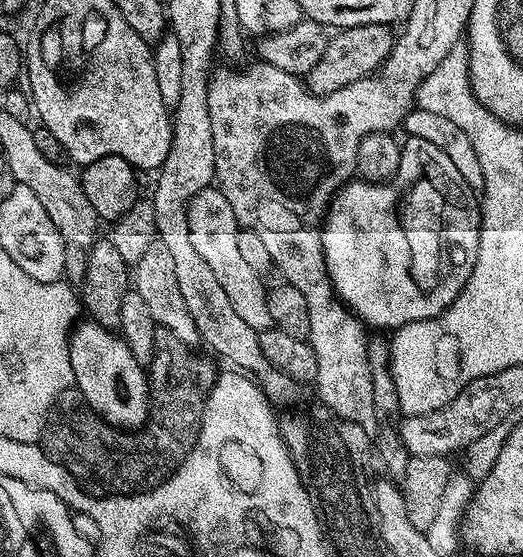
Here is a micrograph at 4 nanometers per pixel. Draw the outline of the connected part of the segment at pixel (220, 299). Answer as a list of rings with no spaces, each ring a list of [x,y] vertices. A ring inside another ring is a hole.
[[[168,21],[169,32],[176,35],[176,39],[182,44],[182,82],[180,83],[180,103],[173,106],[172,109],[172,124],[174,130],[172,131],[172,147],[168,147],[168,159],[164,159],[161,169],[157,170],[156,177],[158,182],[154,185],[154,194],[152,194],[152,200],[154,203],[154,210],[156,211],[156,231],[158,232],[157,240],[164,247],[168,247],[168,252],[172,254],[172,260],[176,266],[176,284],[180,286],[180,295],[184,299],[184,303],[188,306],[188,312],[192,315],[192,323],[196,323],[196,331],[198,332],[199,338],[211,349],[211,354],[219,353],[226,361],[231,361],[235,370],[241,371],[257,381],[258,385],[264,391],[264,395],[270,400],[271,406],[279,407],[278,405],[290,405],[286,407],[294,407],[298,400],[302,397],[303,386],[299,382],[294,381],[284,371],[280,371],[269,361],[264,355],[264,351],[260,347],[260,339],[258,338],[259,330],[248,327],[248,323],[244,323],[244,319],[240,319],[240,315],[236,315],[235,309],[232,307],[232,303],[228,303],[228,295],[224,291],[224,287],[220,287],[220,282],[217,281],[215,273],[208,267],[208,262],[199,255],[196,251],[196,246],[192,244],[192,235],[188,231],[188,207],[190,206],[190,200],[196,195],[200,195],[200,191],[211,188],[215,184],[216,178],[214,175],[214,168],[216,167],[216,147],[212,147],[212,119],[208,115],[208,87],[210,86],[208,78],[211,76],[212,68],[210,69],[210,60],[216,57],[216,50],[218,48],[218,29],[210,29],[210,25],[206,25],[206,29],[198,29],[198,25],[178,25],[178,21]]]

